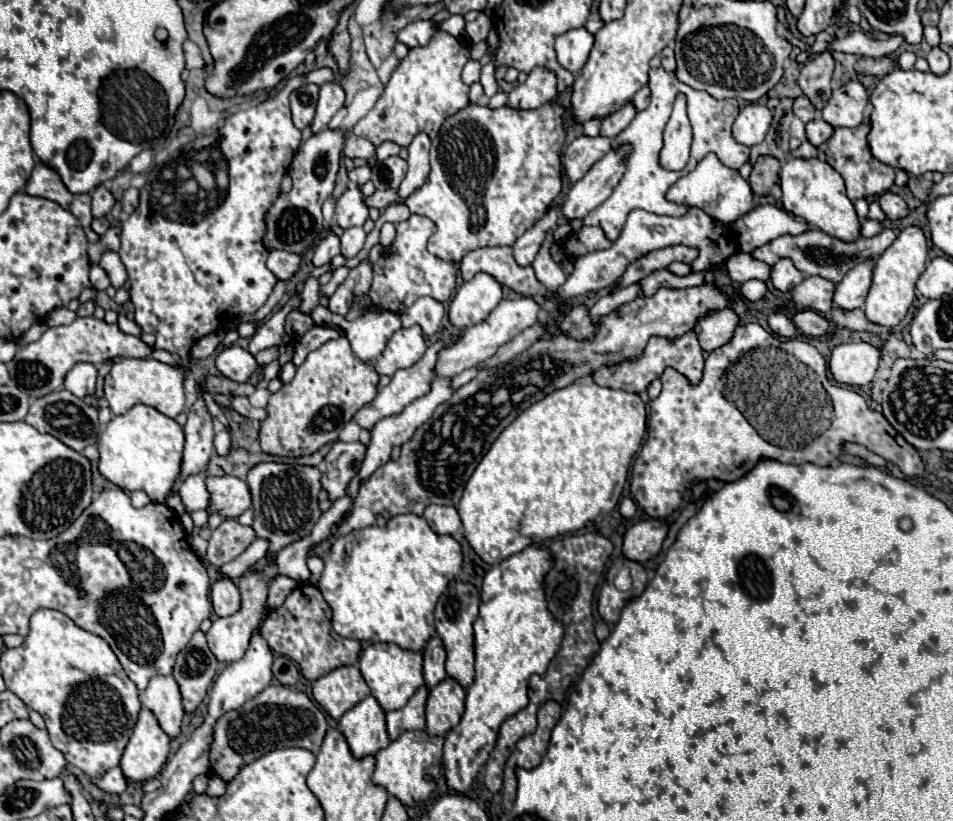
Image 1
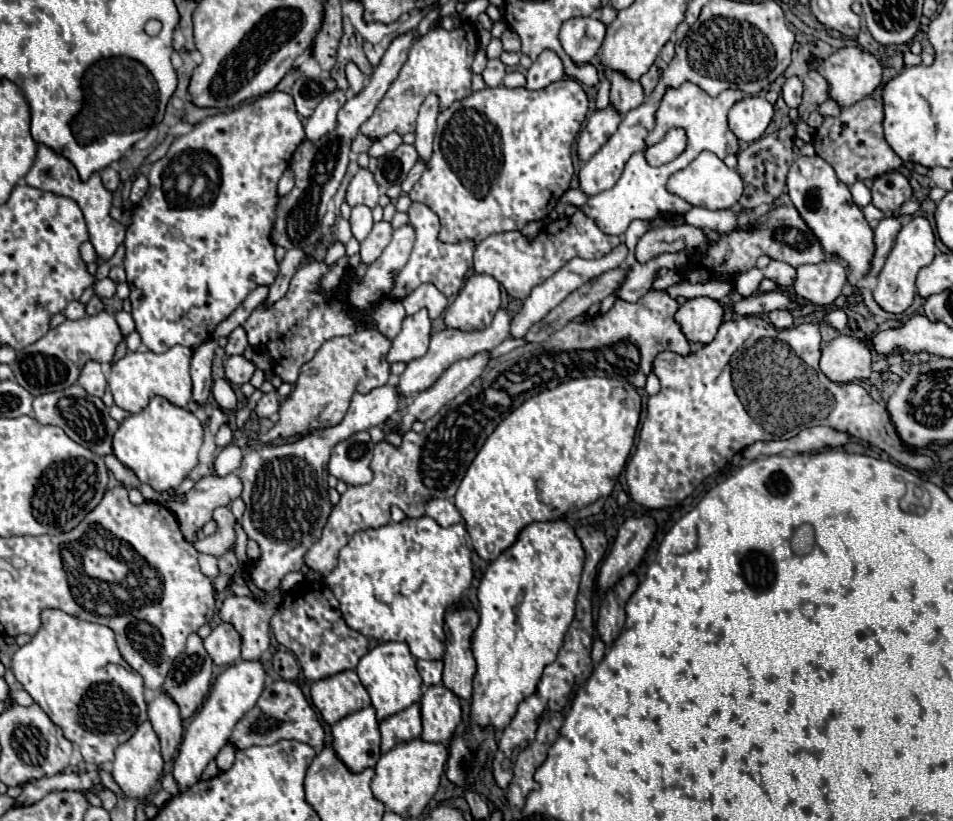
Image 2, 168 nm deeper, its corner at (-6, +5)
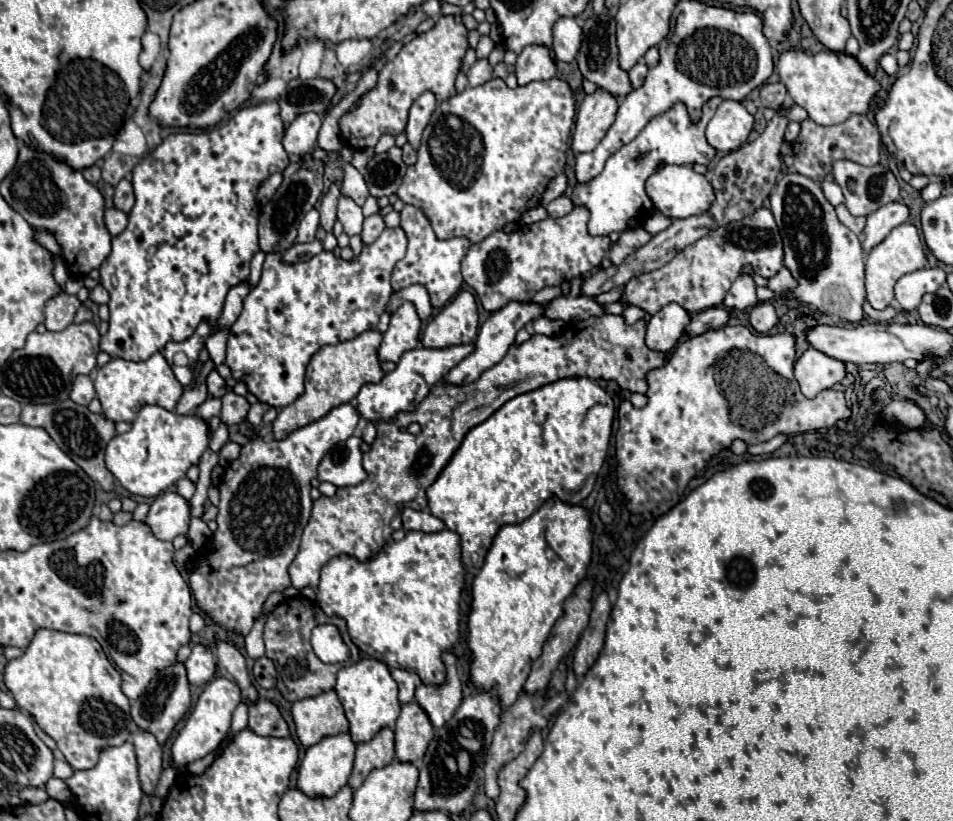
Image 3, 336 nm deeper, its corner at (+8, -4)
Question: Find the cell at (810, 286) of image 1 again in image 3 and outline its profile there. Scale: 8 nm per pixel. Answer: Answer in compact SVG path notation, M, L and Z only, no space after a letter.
M782 268L776 276L772 276L768 280L768 288L774 290L774 292L786 292L786 290L790 290L794 286L796 286L796 282L792 280L792 274L786 268Z

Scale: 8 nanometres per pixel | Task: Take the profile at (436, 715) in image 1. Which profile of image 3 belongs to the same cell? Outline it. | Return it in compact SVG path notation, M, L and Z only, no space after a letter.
M404 704L394 726L394 754L398 762L418 762L432 740L434 730L424 716L424 710L416 704Z

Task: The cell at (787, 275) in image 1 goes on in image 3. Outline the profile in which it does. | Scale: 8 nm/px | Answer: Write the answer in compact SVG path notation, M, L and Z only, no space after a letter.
M740 276L738 280L734 280L734 284L730 286L726 298L724 298L724 306L730 310L744 310L750 308L758 302L756 298L756 284L752 280L752 276Z

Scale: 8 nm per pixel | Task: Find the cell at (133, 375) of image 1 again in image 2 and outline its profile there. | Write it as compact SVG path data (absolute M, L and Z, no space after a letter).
M174 345L166 353L152 353L152 351L134 351L126 353L120 361L112 363L112 373L108 379L110 391L114 395L114 403L128 413L138 413L146 407L148 399L160 395L168 399L172 405L186 407L192 399L192 379L190 379L190 361L192 349Z

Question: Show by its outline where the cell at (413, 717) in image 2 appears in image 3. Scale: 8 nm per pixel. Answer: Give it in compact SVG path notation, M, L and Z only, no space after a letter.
M384 728L376 738L356 748L356 760L352 774L348 778L348 786L352 790L360 788L360 784L374 768L384 768L392 760L394 760L394 732L390 728Z

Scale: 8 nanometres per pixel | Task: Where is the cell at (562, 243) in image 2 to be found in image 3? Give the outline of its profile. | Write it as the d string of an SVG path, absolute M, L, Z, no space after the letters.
M574 206L574 210L562 218L546 218L530 226L520 226L518 230L506 234L502 230L492 232L482 242L472 244L462 260L464 282L476 292L482 308L486 312L498 312L508 302L528 302L536 292L546 286L560 286L564 280L584 278L588 272L600 266L600 260L610 248L608 236L592 236L588 232L588 210L584 206Z

